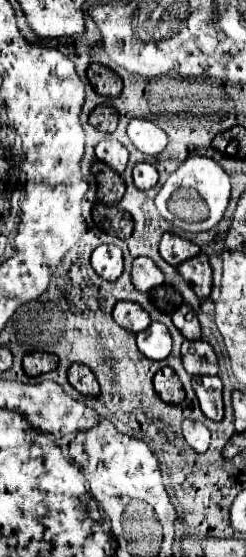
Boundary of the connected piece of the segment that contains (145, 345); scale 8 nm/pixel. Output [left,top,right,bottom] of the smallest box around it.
[137,323,171,359]

